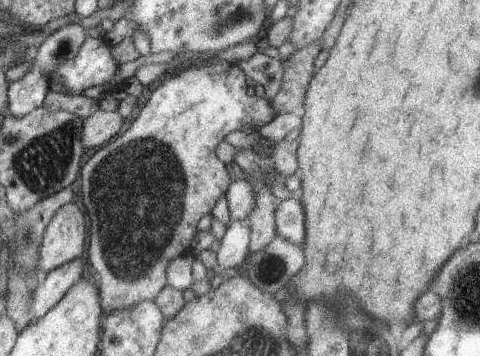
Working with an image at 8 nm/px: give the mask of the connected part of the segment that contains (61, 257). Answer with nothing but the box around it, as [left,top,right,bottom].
[38,203,85,274]

